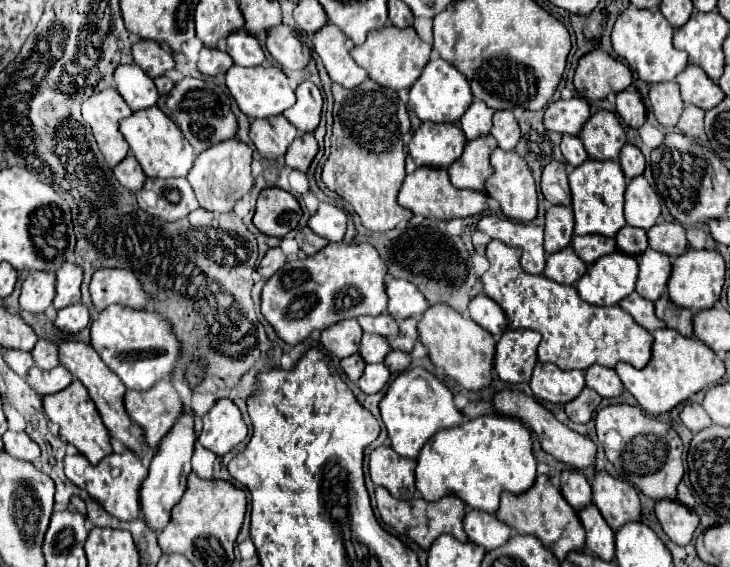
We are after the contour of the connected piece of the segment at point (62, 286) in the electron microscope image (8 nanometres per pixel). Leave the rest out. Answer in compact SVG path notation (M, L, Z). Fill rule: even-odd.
M65 262L57 270L57 296L53 300L53 306L57 310L79 302L79 298L81 298L81 280L83 280L83 270L77 264Z

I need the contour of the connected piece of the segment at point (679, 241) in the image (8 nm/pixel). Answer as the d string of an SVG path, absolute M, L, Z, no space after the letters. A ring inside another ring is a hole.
M661 222L647 230L649 236L649 248L657 252L665 252L667 256L675 258L681 252L687 250L687 238L685 228L677 222Z

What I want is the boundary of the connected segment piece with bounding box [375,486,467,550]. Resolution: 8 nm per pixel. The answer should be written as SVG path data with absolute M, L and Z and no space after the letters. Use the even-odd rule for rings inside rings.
M377 488L375 490L375 498L377 498L377 510L381 520L393 528L397 534L413 540L415 544L419 544L423 550L429 550L429 544L433 544L433 540L439 534L451 534L455 536L459 542L467 542L465 530L463 530L463 516L465 516L465 504L457 498L457 496L445 496L437 502L427 502L423 498L413 498L413 500L397 500L393 498L385 488Z

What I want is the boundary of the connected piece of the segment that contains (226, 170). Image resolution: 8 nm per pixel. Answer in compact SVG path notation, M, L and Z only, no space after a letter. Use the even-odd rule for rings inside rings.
M231 138L231 140L209 146L205 152L201 152L195 158L193 168L187 174L187 180L189 180L191 188L195 190L195 196L201 204L201 208L215 212L215 214L223 214L223 212L233 210L235 202L241 200L253 186L251 154L253 154L253 150L245 142Z

